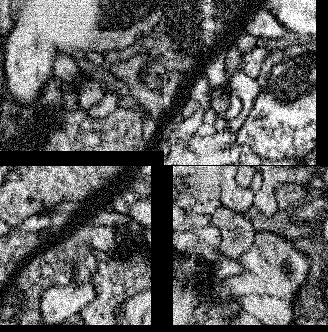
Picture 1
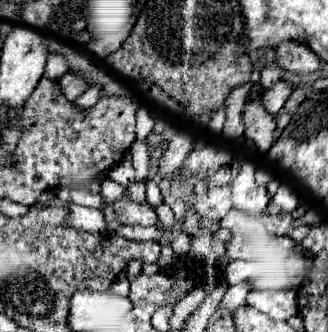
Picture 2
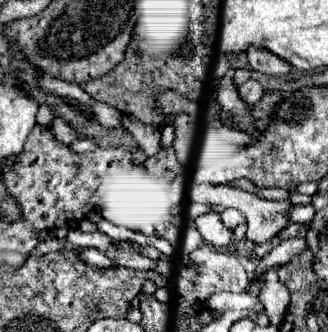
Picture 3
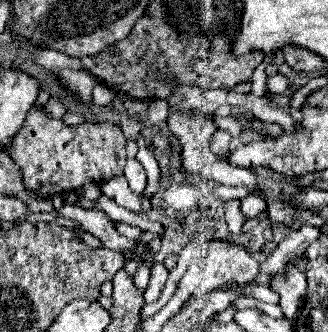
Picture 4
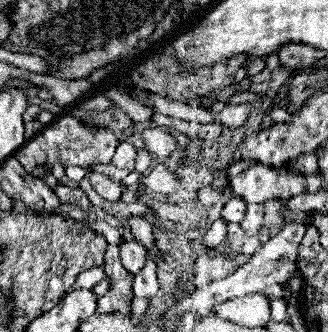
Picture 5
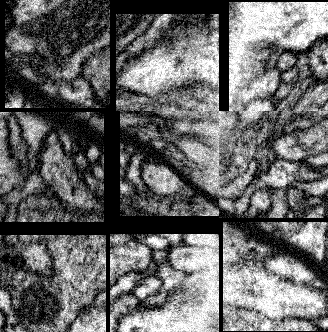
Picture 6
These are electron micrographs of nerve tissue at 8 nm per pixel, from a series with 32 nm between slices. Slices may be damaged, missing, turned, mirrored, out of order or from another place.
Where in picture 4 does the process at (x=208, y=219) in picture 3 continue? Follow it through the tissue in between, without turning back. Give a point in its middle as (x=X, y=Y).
(x=235, y=220)

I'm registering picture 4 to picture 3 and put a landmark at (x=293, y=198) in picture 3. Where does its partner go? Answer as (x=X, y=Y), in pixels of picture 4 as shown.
(x=312, y=184)

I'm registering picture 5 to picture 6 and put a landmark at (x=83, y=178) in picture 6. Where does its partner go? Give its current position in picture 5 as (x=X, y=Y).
(x=51, y=189)

